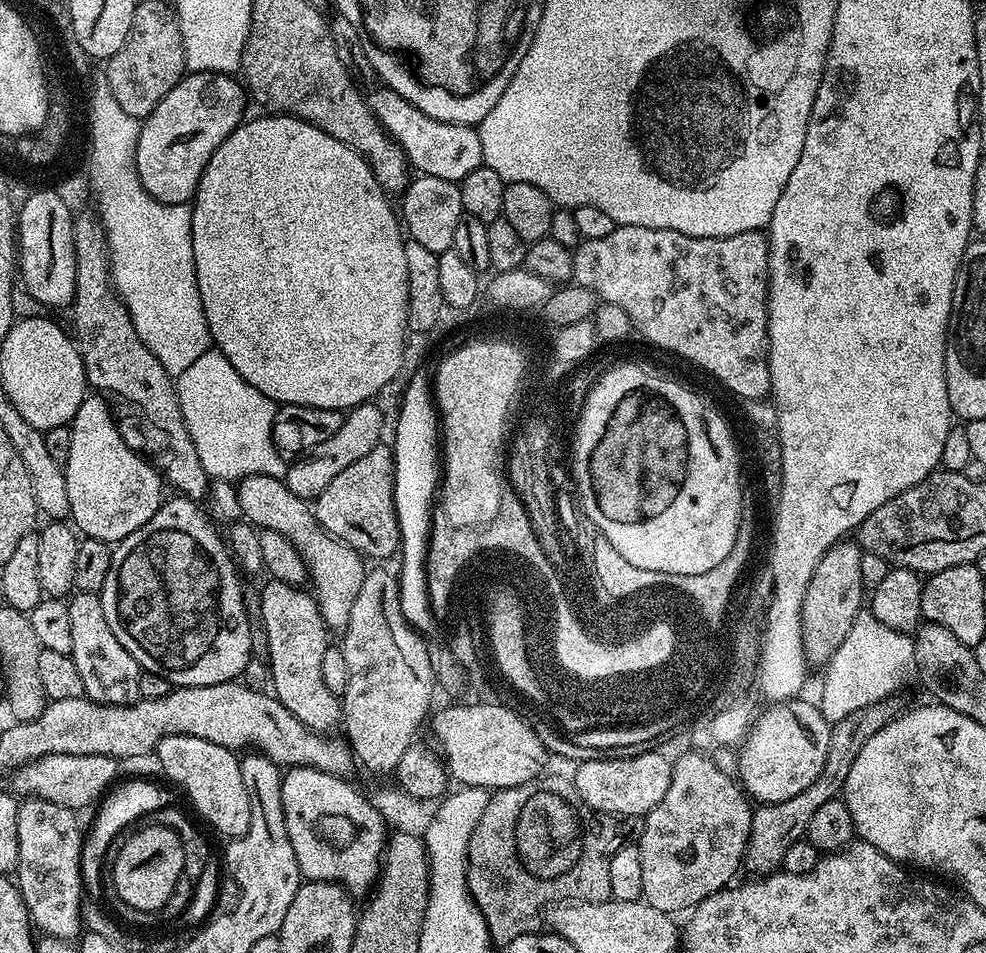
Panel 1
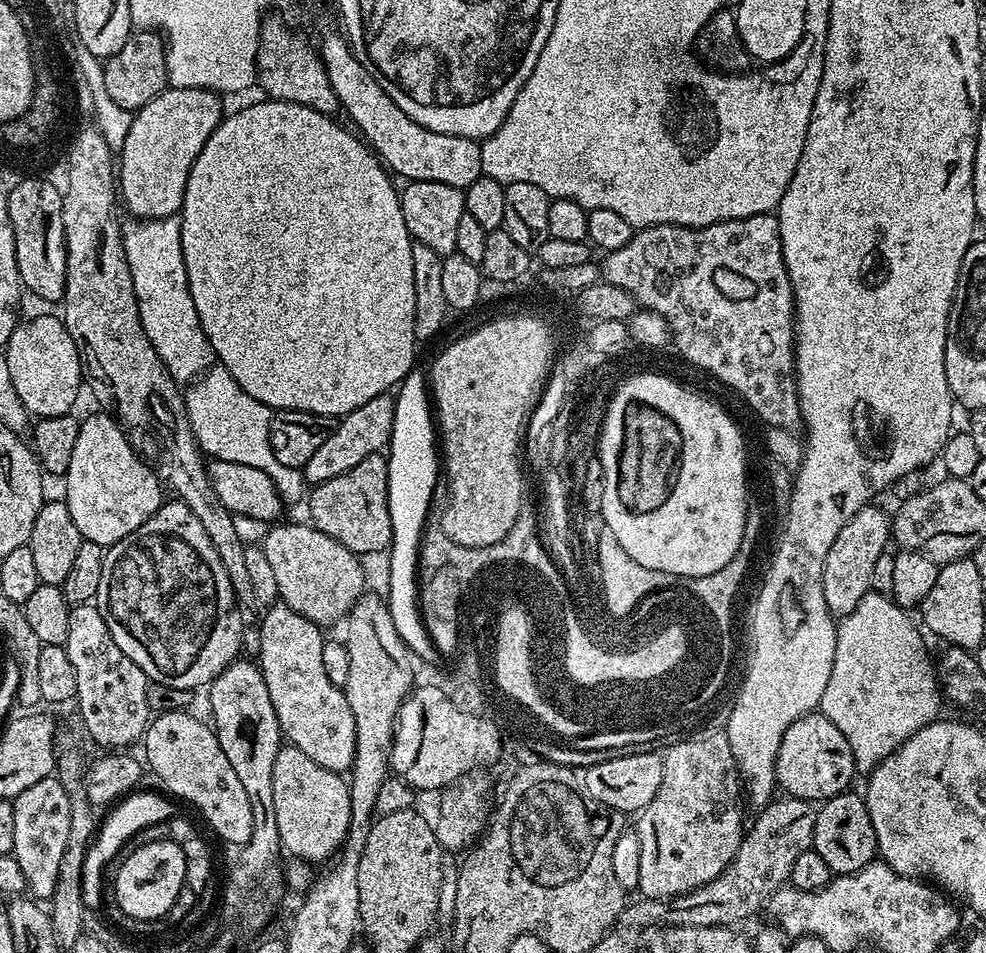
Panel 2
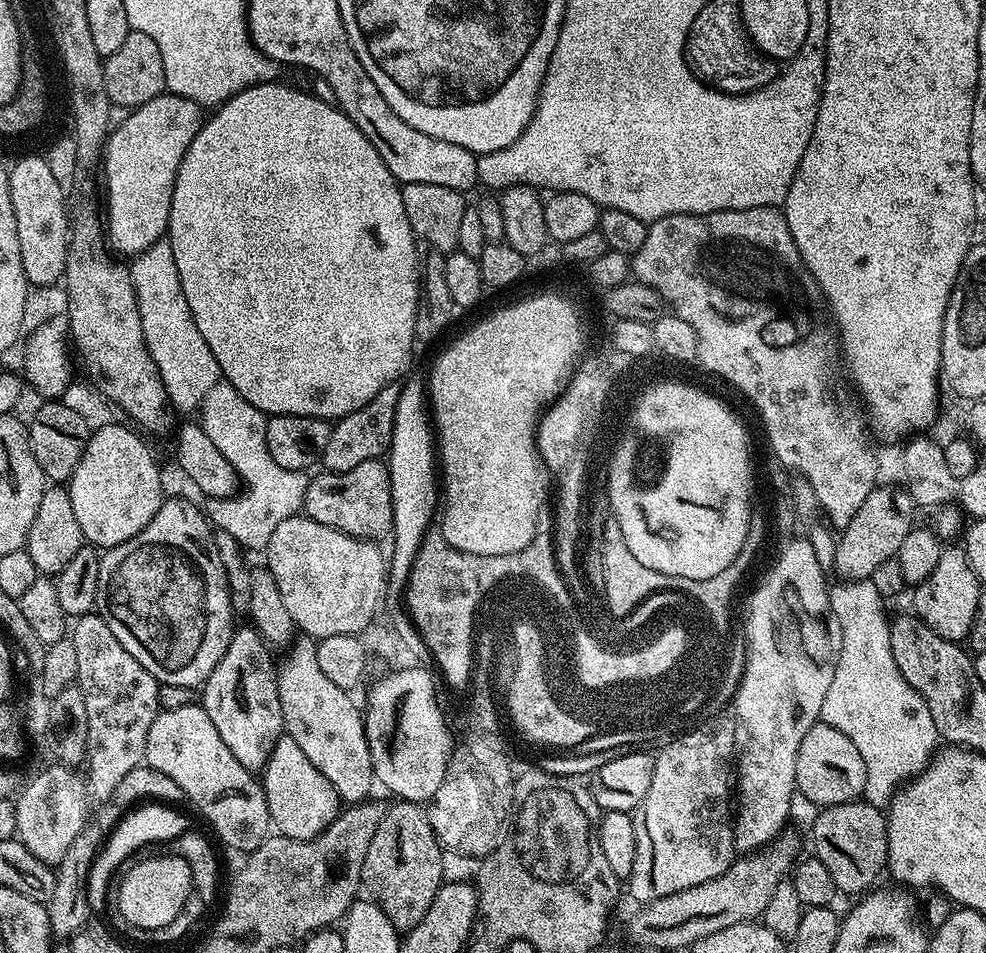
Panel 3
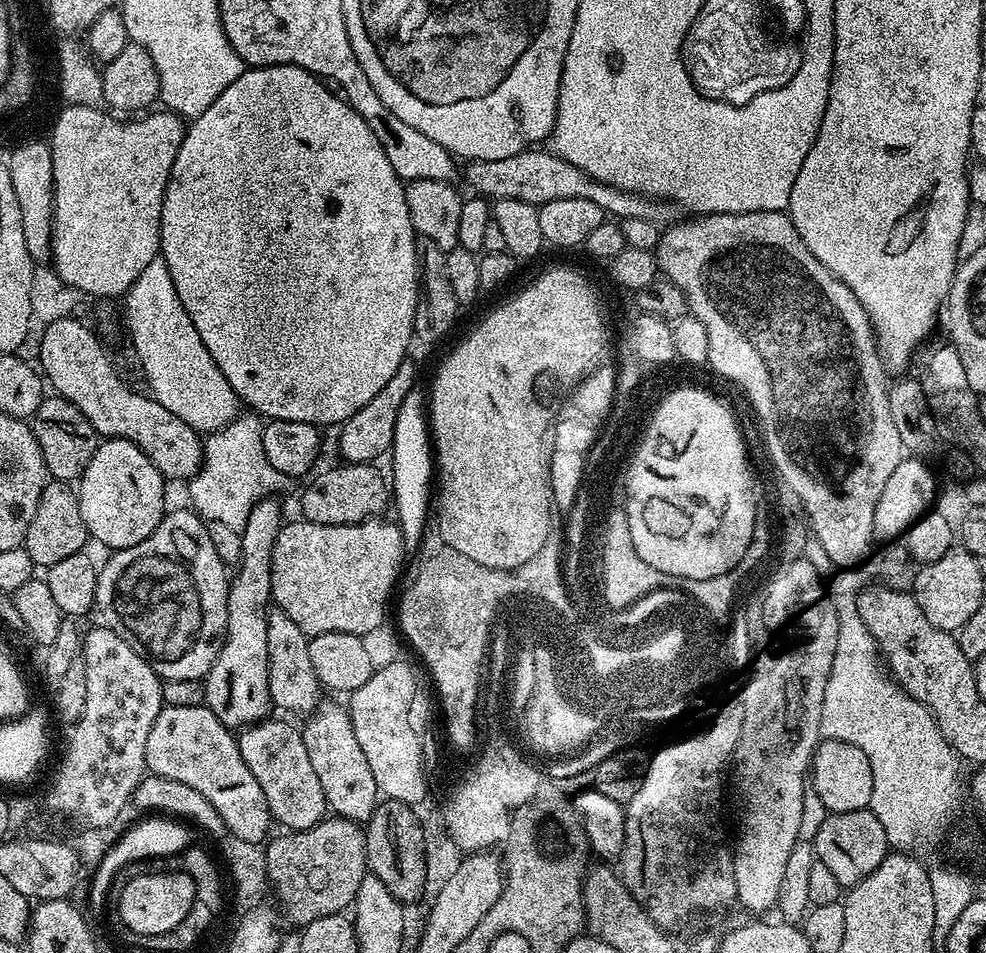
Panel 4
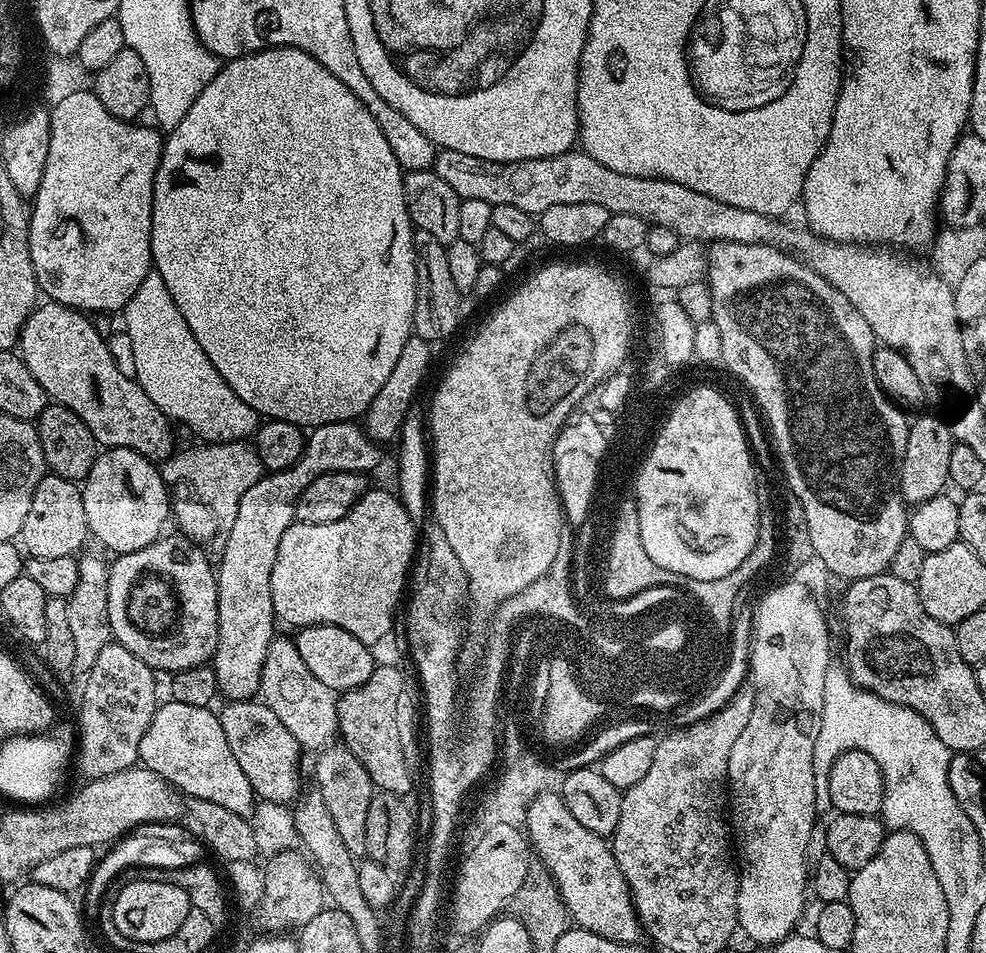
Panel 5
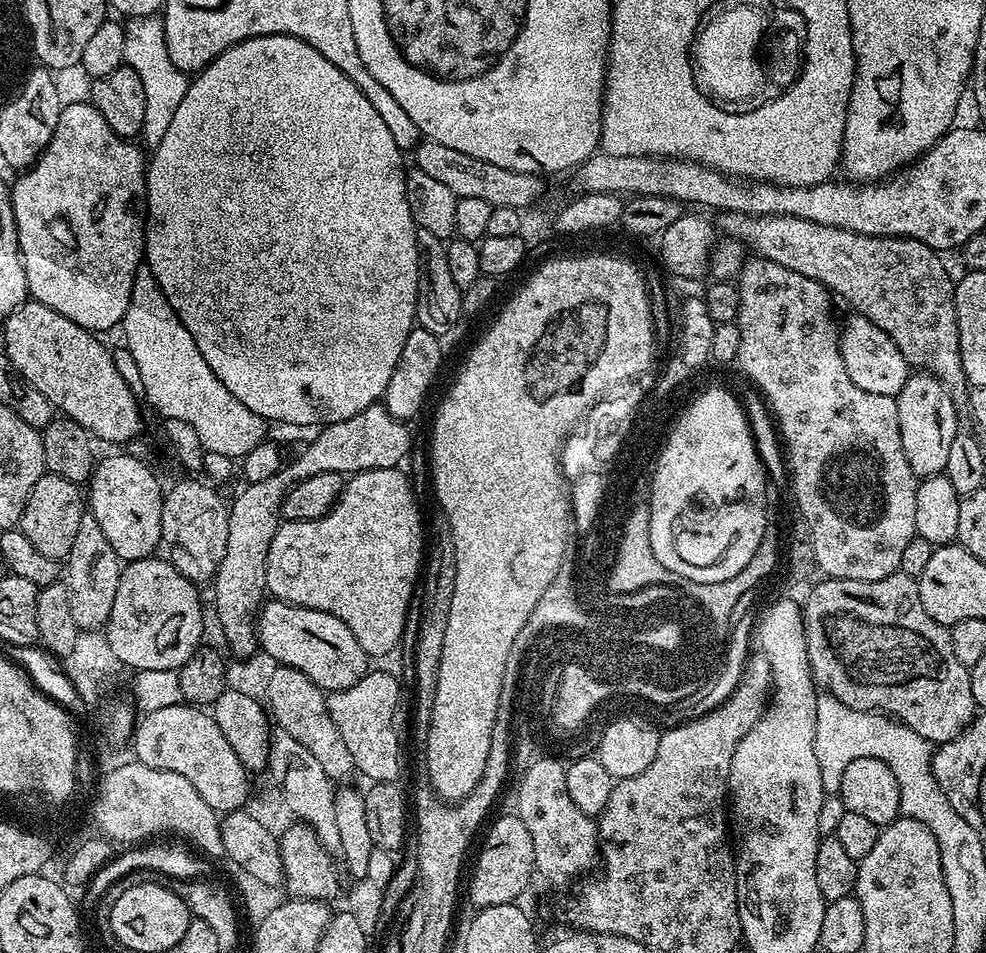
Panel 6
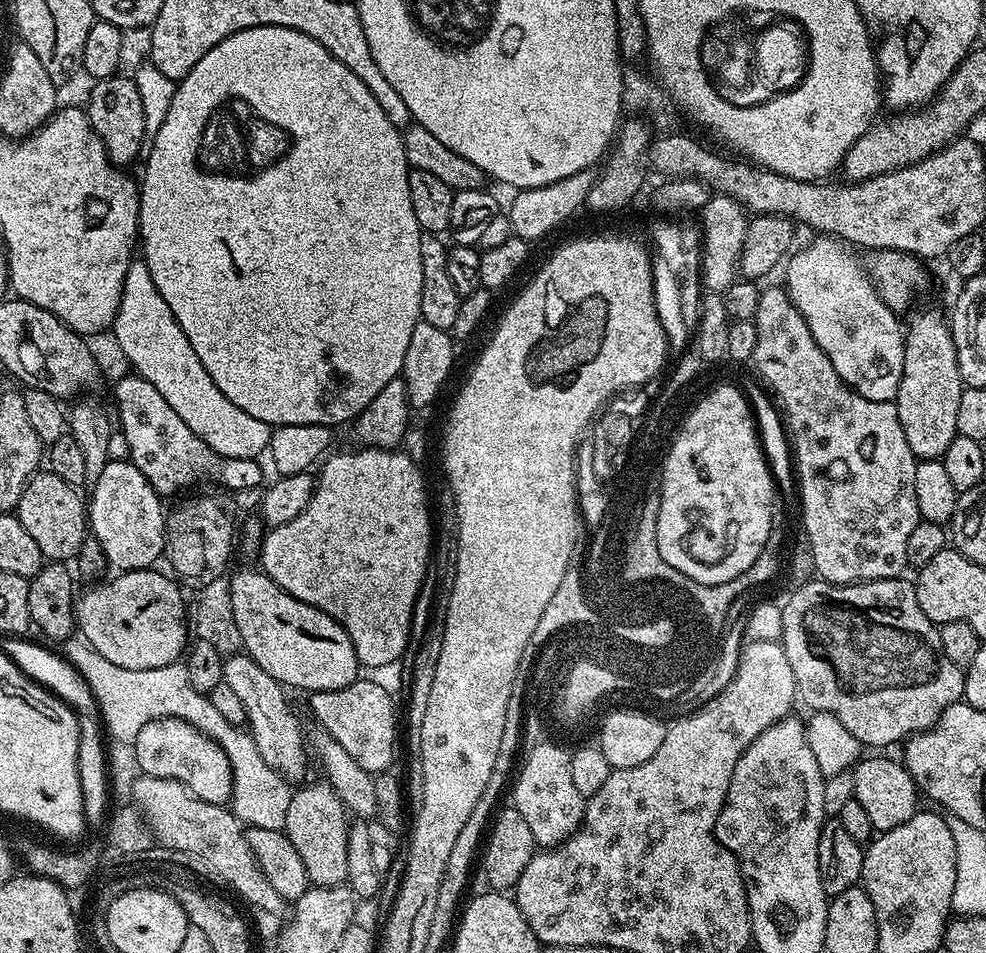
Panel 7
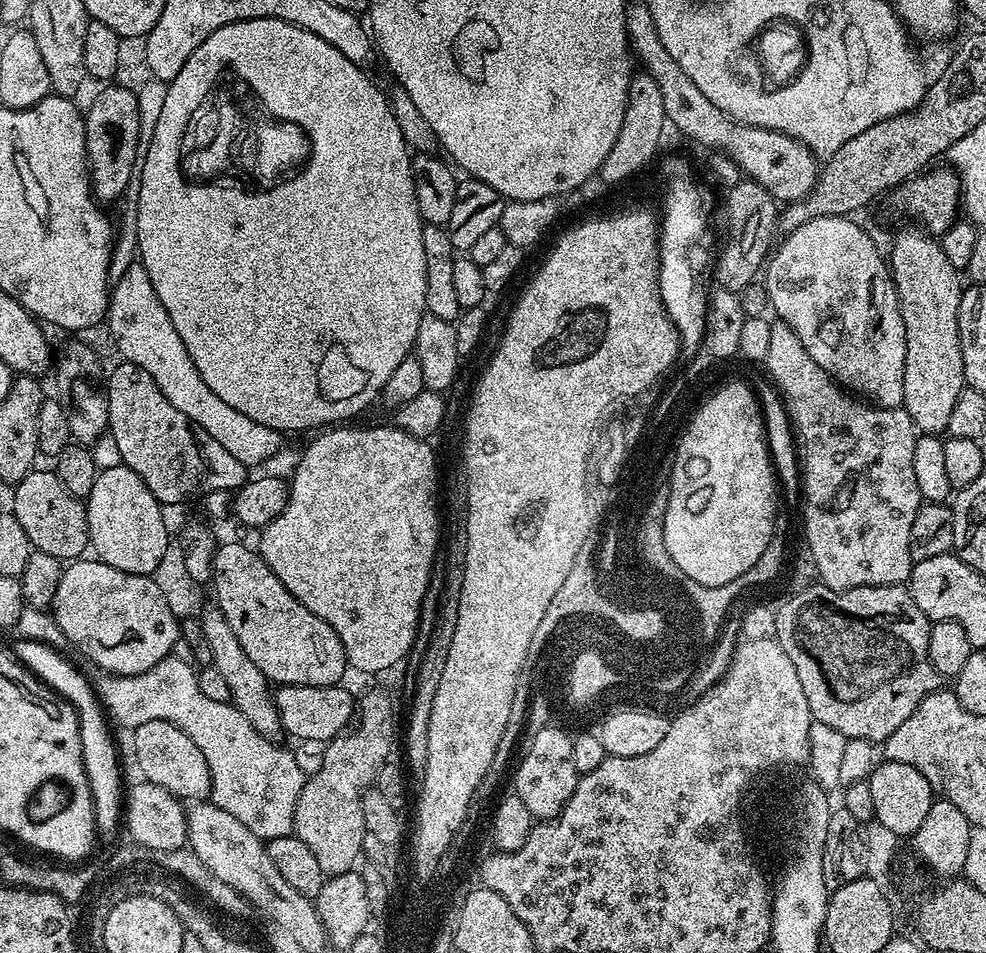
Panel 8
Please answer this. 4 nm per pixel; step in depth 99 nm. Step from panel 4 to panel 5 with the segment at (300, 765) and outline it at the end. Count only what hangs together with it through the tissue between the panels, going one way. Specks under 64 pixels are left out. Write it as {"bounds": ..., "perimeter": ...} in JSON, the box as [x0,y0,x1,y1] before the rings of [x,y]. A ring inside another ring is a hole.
{"bounds":[218,699,302,805],"perimeter":[[[259,699],[228,700],[225,705],[225,708],[219,709],[218,712],[222,734],[226,734],[226,742],[238,766],[242,766],[242,774],[250,778],[253,792],[260,800],[291,805],[302,792],[302,787],[300,788],[300,755],[302,755],[300,743],[294,738],[294,734],[290,734],[290,730],[286,730],[286,726],[282,726],[282,721],[275,716],[274,710],[267,708]]]}

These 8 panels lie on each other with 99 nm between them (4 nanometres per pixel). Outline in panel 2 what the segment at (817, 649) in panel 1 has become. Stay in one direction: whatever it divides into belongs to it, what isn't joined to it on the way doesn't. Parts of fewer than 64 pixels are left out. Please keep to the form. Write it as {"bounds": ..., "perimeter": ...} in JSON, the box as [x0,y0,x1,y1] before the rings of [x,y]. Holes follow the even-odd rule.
{"bounds":[820,506,890,618],"perimeter":[[[865,506],[856,511],[838,530],[834,546],[824,559],[824,570],[820,573],[820,592],[826,596],[826,606],[833,617],[843,618],[862,602],[862,598],[872,587],[874,562],[886,551],[890,544],[890,516],[880,508]]]}

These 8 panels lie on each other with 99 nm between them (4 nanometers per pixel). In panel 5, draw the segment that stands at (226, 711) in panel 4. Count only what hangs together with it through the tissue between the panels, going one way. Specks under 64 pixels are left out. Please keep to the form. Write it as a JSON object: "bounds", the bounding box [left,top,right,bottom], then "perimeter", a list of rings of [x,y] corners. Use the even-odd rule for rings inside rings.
{"bounds":[210,420,381,700],"perimeter":[[[343,420],[342,422],[334,422],[333,424],[319,424],[318,427],[311,429],[307,433],[306,443],[304,445],[304,453],[298,458],[298,462],[294,462],[294,466],[290,466],[286,470],[278,470],[277,472],[268,472],[261,475],[258,482],[254,482],[254,486],[250,486],[250,490],[246,490],[246,494],[242,494],[242,502],[238,502],[238,514],[234,514],[234,522],[227,525],[226,532],[228,537],[224,540],[224,549],[220,552],[220,564],[216,568],[216,589],[218,590],[218,646],[216,647],[216,655],[212,657],[210,665],[217,674],[217,686],[219,695],[228,700],[251,700],[259,693],[260,679],[262,678],[262,662],[266,662],[266,650],[268,644],[274,639],[275,630],[278,627],[276,611],[274,610],[274,602],[272,601],[272,591],[270,590],[270,574],[274,570],[274,558],[278,554],[278,542],[282,542],[282,534],[286,534],[286,530],[296,520],[296,503],[302,494],[302,490],[306,490],[306,486],[310,486],[310,482],[314,482],[314,478],[318,478],[322,474],[330,474],[331,472],[358,472],[368,474],[368,471],[375,466],[380,460],[381,445],[375,440],[371,440],[367,432],[359,423]]]}

